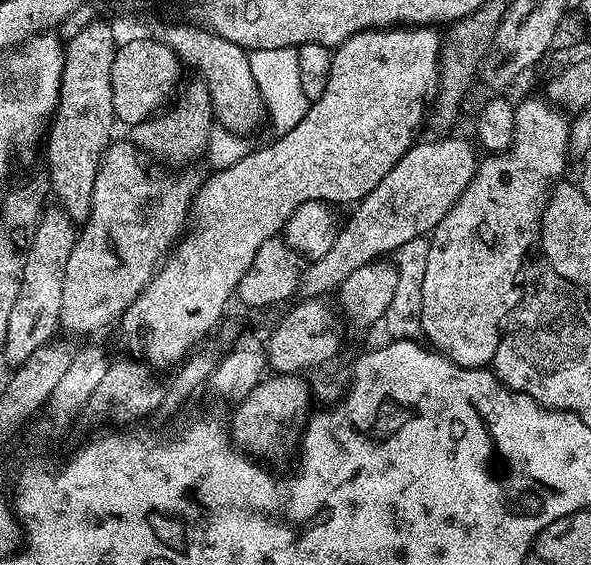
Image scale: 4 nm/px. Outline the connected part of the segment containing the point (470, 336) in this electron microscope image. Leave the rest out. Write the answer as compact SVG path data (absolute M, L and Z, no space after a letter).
M532 96L521 104L517 103L515 110L511 146L506 152L485 155L477 163L476 177L430 234L429 257L420 298L420 330L423 339L435 351L463 368L491 365L502 329L518 299L516 279L520 276L520 267L528 251L537 247L544 207L548 205L548 197L570 161L570 120L561 109L547 99L539 100Z

